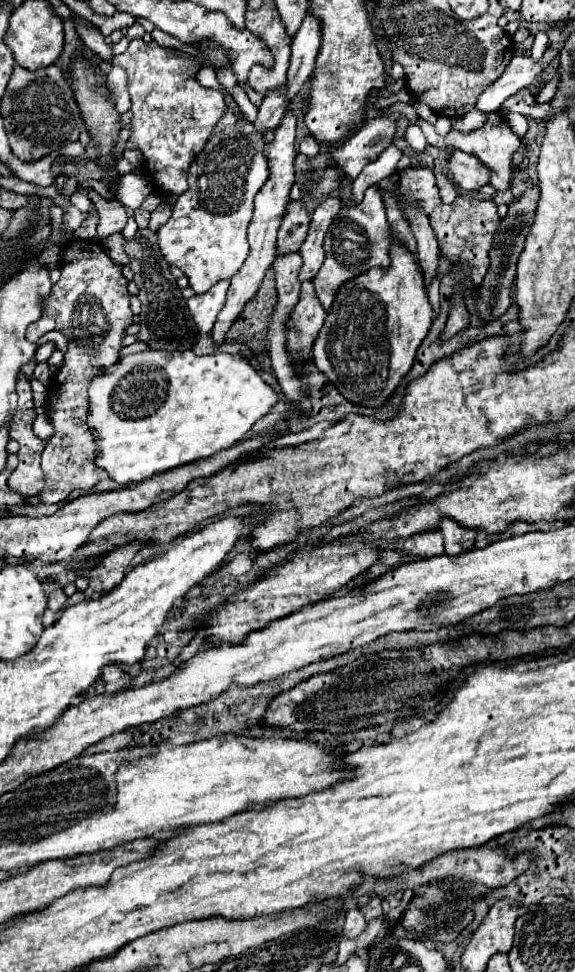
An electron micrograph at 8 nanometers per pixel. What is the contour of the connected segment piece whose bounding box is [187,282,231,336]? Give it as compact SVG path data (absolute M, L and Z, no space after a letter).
M217 282L209 292L197 294L187 302L189 312L191 312L191 316L193 316L193 320L195 320L197 328L199 328L199 334L207 336L211 332L211 328L215 324L215 318L223 308L229 284L231 282Z

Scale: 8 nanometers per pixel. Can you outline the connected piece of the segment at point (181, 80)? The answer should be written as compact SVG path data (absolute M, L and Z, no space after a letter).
M133 40L111 64L125 68L129 76L129 94L133 102L133 132L129 140L141 148L149 180L159 192L183 194L187 190L191 162L203 150L215 124L225 114L225 96L219 90L205 88L197 82L197 72L201 68L197 60L163 48L157 42L145 44L143 40Z

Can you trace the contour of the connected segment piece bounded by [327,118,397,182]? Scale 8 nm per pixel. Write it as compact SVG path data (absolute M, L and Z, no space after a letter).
M373 118L351 138L329 148L327 162L335 162L351 182L361 174L367 162L373 162L395 138L395 118Z

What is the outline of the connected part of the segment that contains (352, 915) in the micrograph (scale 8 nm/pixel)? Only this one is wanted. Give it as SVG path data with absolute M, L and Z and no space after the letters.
M347 908L345 912L345 924L343 924L343 936L345 938L357 938L367 926L367 920L359 912L359 908Z

